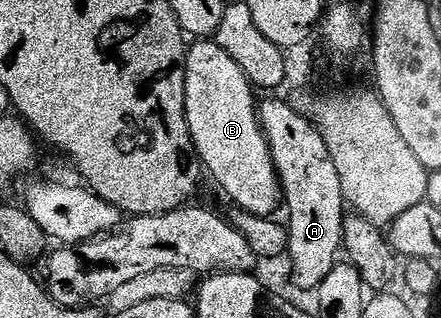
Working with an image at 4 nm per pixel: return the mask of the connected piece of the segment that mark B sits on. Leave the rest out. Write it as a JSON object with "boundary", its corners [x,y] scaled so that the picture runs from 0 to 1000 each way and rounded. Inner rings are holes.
{"boundary":[[[447,129],[426,151],[420,179],[420,365],[429,415],[438,434],[438,469],[444,497],[467,541],[483,547],[483,563],[510,597],[510,613],[537,648],[537,657],[571,676],[621,673],[619,660],[642,638],[637,566],[610,478],[610,450],[601,440],[601,409],[587,371],[587,311],[580,311],[578,277],[565,245],[501,160],[488,129]]]}

